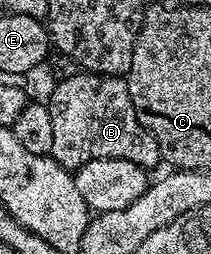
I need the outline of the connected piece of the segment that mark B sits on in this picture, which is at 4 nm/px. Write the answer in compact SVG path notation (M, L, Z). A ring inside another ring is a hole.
M75 71L75 76L62 80L48 99L52 114L52 150L57 164L77 170L90 160L116 158L127 160L147 170L160 164L158 147L152 134L140 126L125 79L101 76L95 72Z

